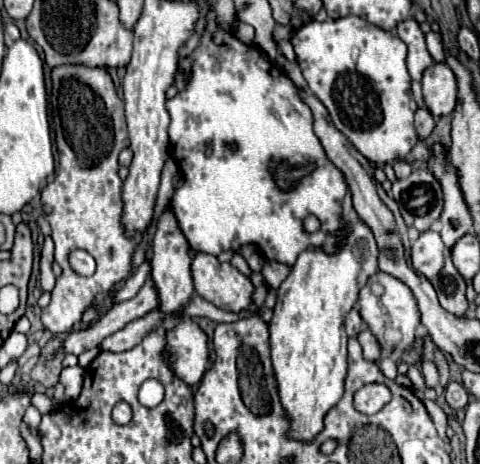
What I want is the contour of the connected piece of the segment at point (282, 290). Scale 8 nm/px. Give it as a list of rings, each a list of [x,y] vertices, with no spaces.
[[[362,222],[350,224],[346,230],[346,240],[336,254],[324,254],[322,250],[304,250],[296,264],[292,266],[288,278],[280,284],[276,294],[274,316],[270,320],[270,348],[272,348],[272,366],[278,384],[278,396],[288,420],[288,436],[300,442],[314,442],[314,438],[324,428],[324,416],[344,394],[344,378],[346,378],[346,330],[344,316],[358,300],[358,292],[368,282],[370,276],[378,272],[378,248],[372,238],[372,232]]]

